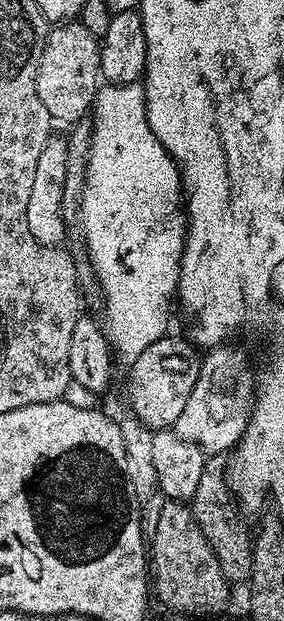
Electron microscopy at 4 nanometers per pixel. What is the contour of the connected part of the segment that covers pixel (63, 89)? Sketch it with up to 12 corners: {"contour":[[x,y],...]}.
{"contour":[[80,20],[41,45],[35,92],[54,123],[86,117],[101,77],[99,40]]}

